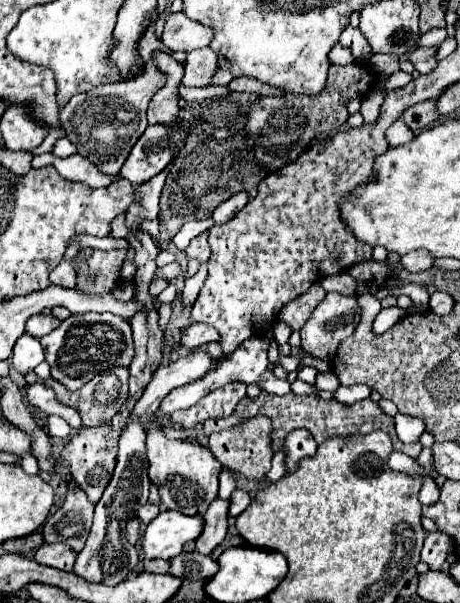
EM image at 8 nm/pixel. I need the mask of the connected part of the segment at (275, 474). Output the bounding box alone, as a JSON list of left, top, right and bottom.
[266,448,286,482]

